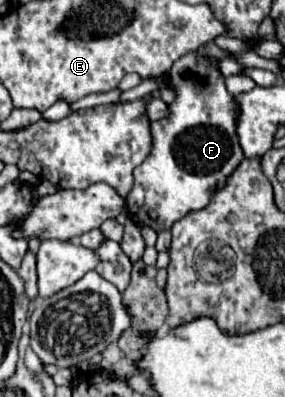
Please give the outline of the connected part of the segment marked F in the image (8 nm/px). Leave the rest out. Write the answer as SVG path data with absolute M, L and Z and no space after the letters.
M197 51L185 55L183 61L185 69L171 83L175 101L169 105L167 117L151 121L153 147L149 157L135 167L135 185L125 199L131 217L157 233L171 229L187 213L205 209L215 191L225 187L243 161L243 149L237 139L239 103L225 87L219 61L201 57Z

